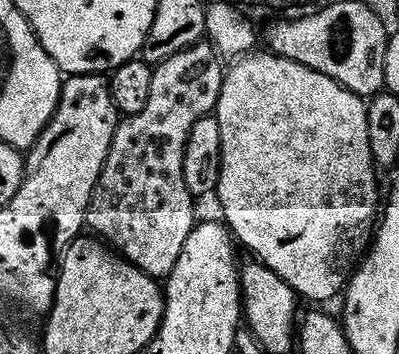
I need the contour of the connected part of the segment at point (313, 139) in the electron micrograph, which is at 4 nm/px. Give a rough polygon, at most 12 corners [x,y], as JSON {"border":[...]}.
{"border":[[268,51],[224,70],[215,198],[300,298],[375,229],[366,98]]}

